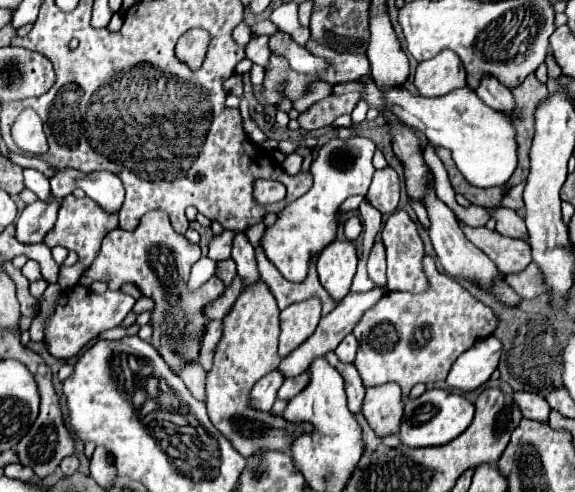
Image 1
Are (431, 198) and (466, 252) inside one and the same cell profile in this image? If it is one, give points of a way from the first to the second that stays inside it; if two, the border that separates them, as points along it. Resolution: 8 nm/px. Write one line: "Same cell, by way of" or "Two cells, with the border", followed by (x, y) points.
Same cell, by way of (451, 225)

